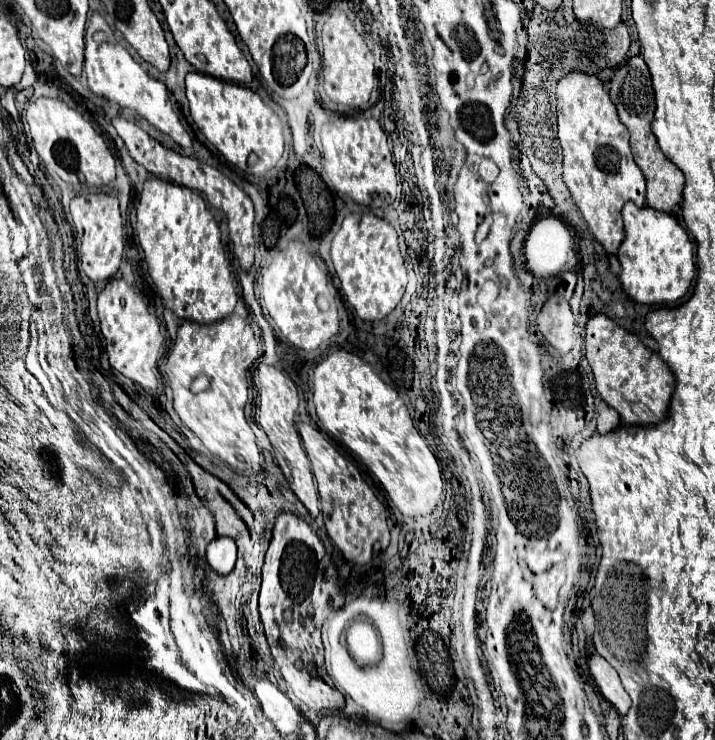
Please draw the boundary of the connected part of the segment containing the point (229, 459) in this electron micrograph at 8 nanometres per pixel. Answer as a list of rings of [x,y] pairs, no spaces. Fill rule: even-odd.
[[[229,315],[227,319],[211,325],[183,321],[165,365],[165,373],[173,387],[173,405],[181,421],[213,455],[221,457],[237,471],[251,471],[261,463],[261,451],[255,445],[255,435],[243,413],[249,395],[247,371],[257,359],[259,345],[251,325],[241,317]],[[199,375],[207,375],[211,379],[211,389],[195,395],[189,387]]]

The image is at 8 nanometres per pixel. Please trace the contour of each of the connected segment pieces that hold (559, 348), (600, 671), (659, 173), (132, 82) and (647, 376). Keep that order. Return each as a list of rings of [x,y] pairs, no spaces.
[[[553,295],[545,301],[537,319],[539,331],[543,333],[547,343],[561,355],[569,353],[575,343],[573,327],[569,327],[569,323],[575,321],[575,317],[569,317],[569,315],[573,315],[569,301],[559,295]]]
[[[595,653],[589,659],[589,671],[591,671],[601,695],[619,711],[619,715],[625,715],[631,707],[631,699],[627,697],[627,691],[623,689],[621,679],[615,673],[615,669],[601,655]]]
[[[633,55],[623,67],[619,67],[615,71],[615,75],[611,79],[609,95],[611,95],[611,101],[615,103],[617,111],[621,113],[621,123],[627,127],[627,131],[631,135],[631,151],[633,151],[635,163],[641,167],[641,171],[645,175],[647,205],[653,209],[659,209],[659,211],[671,211],[681,201],[685,177],[683,177],[681,169],[663,155],[657,139],[653,137],[651,121],[653,121],[653,113],[655,113],[655,93],[653,93],[649,69],[641,55]]]
[[[97,11],[91,13],[89,23],[87,23],[87,31],[85,31],[85,65],[83,65],[83,69],[87,75],[87,85],[95,95],[105,97],[109,101],[115,101],[121,107],[135,109],[151,125],[155,125],[159,131],[167,133],[175,143],[179,143],[185,149],[191,147],[191,135],[187,133],[179,115],[175,113],[165,83],[149,77],[143,71],[143,67],[115,39],[111,27]]]
[[[591,315],[585,325],[585,347],[587,361],[595,375],[595,389],[601,399],[611,405],[625,425],[651,425],[659,423],[669,407],[669,399],[675,387],[673,373],[669,367],[657,359],[657,365],[649,365],[651,351],[641,343],[627,343],[625,331],[617,327],[607,315]]]

